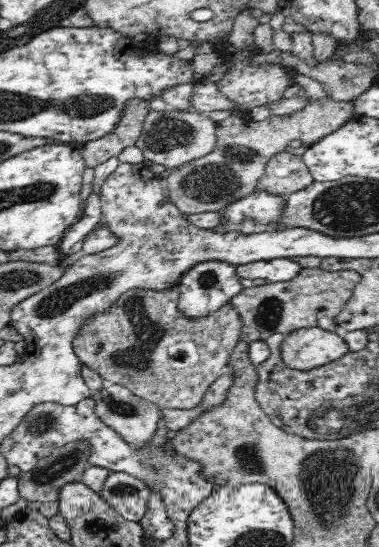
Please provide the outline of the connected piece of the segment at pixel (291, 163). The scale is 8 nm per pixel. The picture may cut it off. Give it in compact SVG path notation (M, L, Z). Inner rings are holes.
M284 151L275 154L268 162L266 171L258 182L257 190L265 190L268 194L289 195L298 190L304 190L304 187L310 186L314 181L314 177L312 177L306 164L304 164L303 158Z

